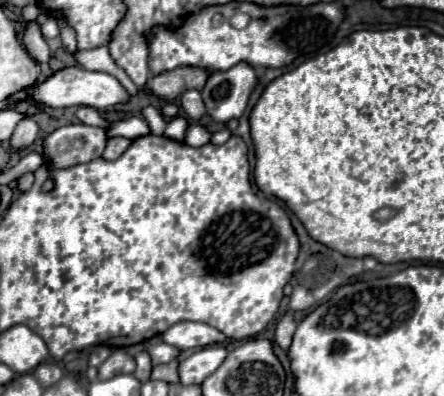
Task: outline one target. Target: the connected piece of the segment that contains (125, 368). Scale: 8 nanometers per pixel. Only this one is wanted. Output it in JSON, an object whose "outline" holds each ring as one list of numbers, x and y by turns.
{"outline":[[119,348,99,366,99,380,113,378,115,374,131,374,133,370,135,370,135,358,125,348]]}

